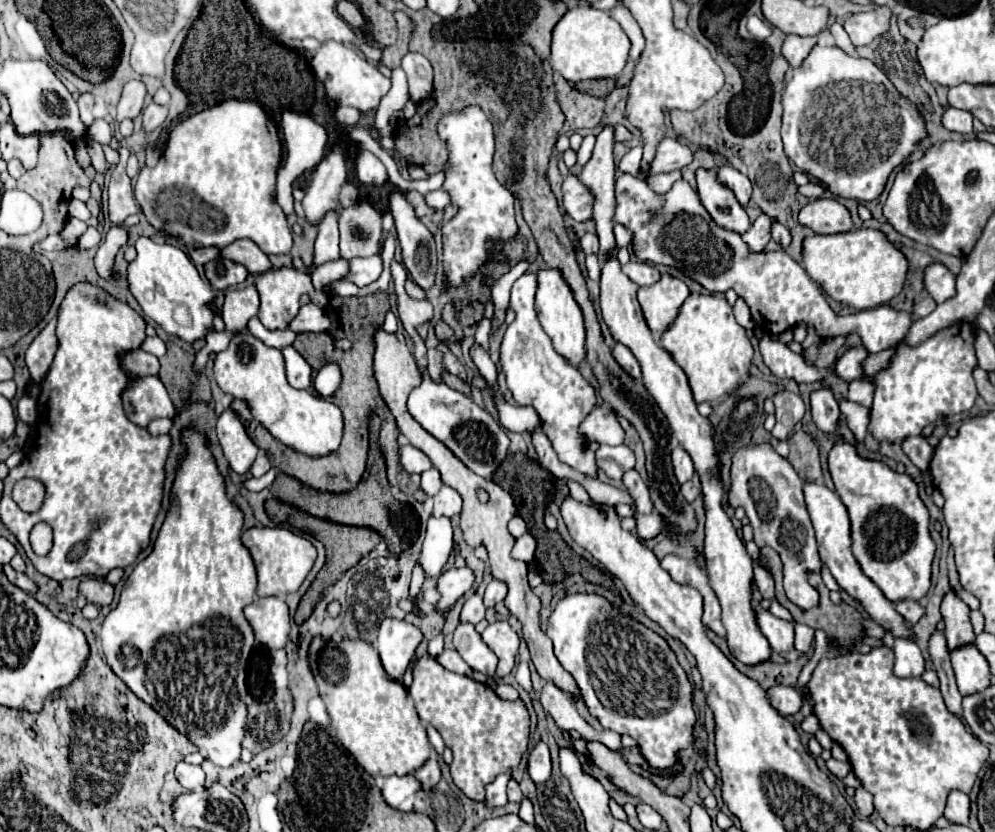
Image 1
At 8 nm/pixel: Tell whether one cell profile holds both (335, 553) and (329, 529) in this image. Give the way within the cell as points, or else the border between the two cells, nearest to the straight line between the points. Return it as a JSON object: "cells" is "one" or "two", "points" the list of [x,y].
{"cells":"one","points":[[336,541]]}

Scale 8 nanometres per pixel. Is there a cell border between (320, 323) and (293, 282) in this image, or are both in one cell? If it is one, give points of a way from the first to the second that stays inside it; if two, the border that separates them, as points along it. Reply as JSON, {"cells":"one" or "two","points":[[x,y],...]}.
{"cells":"two","points":[[311,302],[320,307],[320,309],[326,310]]}

